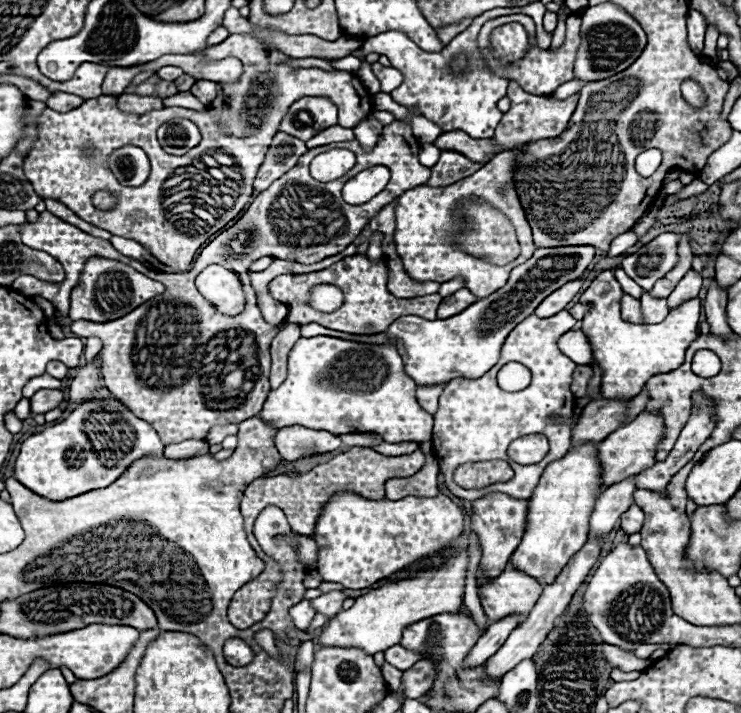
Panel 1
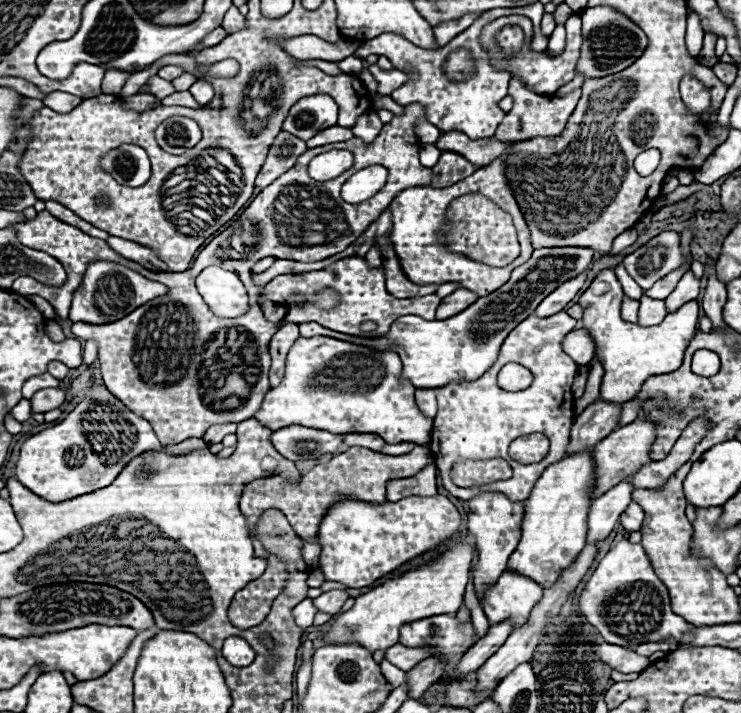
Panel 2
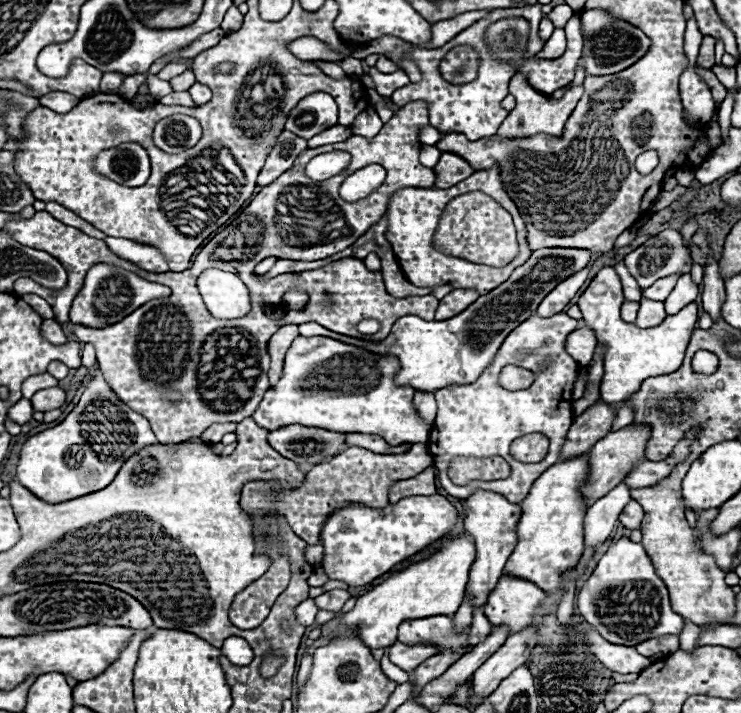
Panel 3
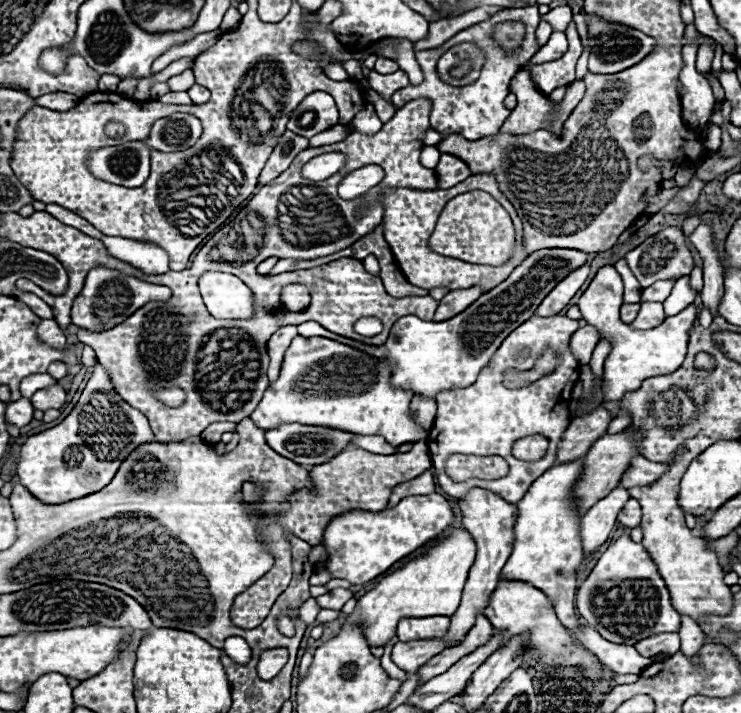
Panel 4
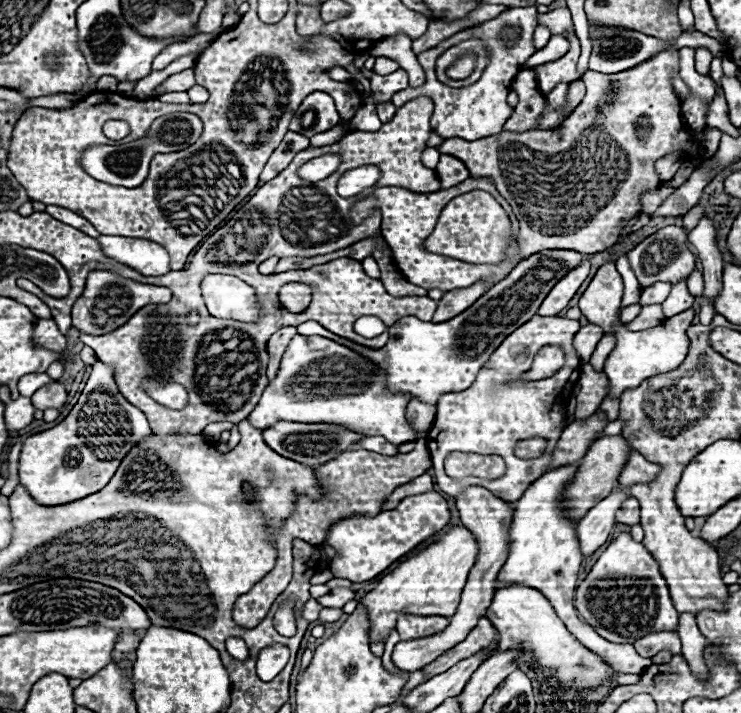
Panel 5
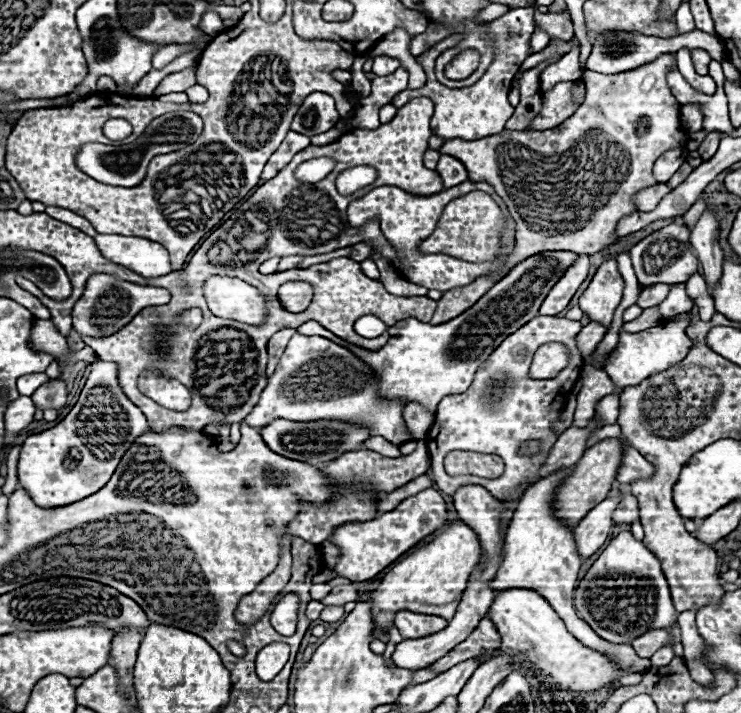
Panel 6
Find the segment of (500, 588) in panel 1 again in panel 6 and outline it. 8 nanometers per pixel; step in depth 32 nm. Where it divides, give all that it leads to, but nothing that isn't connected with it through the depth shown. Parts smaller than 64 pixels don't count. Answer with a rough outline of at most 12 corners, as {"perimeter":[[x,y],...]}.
{"perimeter":[[530,588],[496,594],[502,652],[554,672],[568,692],[626,674],[582,646]]}

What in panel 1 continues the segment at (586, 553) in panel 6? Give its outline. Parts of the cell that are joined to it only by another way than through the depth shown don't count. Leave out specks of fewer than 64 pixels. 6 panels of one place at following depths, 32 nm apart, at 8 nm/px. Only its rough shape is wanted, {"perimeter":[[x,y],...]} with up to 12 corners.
{"perimeter":[[636,478],[608,486],[590,518],[590,538],[608,534],[634,504]]}

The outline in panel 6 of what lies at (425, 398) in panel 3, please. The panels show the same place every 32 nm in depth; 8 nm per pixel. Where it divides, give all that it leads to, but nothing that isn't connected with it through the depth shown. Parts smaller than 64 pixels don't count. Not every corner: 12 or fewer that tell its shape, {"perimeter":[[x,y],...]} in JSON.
{"perimeter":[[408,402],[404,420],[410,432],[428,432],[434,412]]}

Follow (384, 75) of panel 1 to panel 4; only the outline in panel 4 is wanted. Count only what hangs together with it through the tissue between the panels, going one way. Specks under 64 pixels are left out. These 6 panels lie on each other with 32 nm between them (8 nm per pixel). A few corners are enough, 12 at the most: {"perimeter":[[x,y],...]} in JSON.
{"perimeter":[[370,70],[372,90],[384,100],[408,86],[404,70],[380,74]]}

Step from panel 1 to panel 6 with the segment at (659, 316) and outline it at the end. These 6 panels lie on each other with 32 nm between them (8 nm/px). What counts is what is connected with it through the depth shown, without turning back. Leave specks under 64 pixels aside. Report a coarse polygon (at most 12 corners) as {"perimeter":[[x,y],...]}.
{"perimeter":[[658,306],[644,308],[636,320],[624,322],[626,332],[658,326]]}

